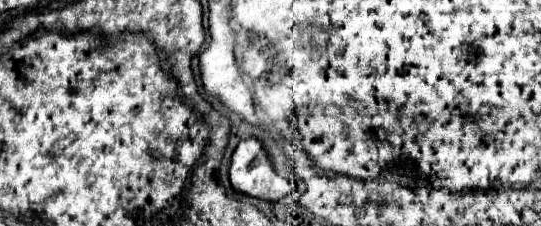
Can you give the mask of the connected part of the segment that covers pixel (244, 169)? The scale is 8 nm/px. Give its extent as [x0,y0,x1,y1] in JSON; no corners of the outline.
[230,139,294,201]

